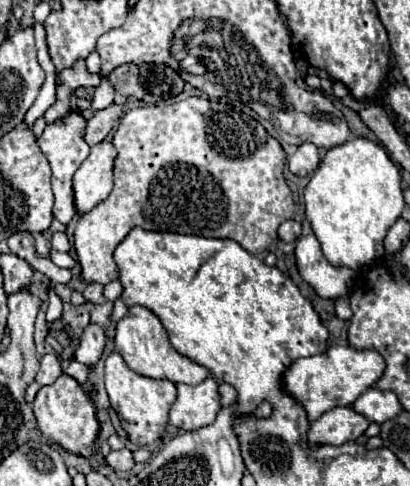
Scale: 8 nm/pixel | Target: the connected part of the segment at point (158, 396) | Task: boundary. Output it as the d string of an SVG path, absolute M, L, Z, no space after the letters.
M110 353L104 365L105 388L110 397L110 405L116 409L130 441L134 445L148 445L162 437L164 427L168 423L168 411L176 401L176 387L172 381L166 379L150 379L134 373L124 365L120 353Z

